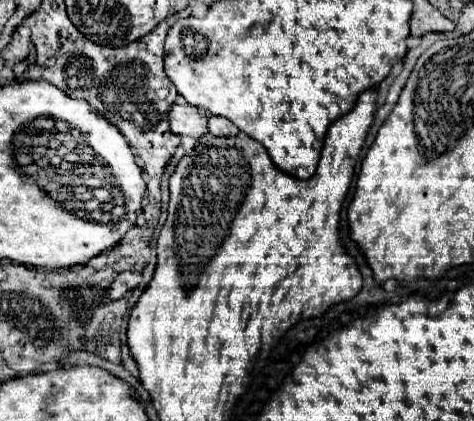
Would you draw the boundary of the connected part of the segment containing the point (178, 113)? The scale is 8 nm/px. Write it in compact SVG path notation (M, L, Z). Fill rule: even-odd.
M174 103L170 107L168 113L168 121L170 121L170 131L176 135L190 135L190 137L202 137L208 131L208 115L198 109L192 107L188 103Z

